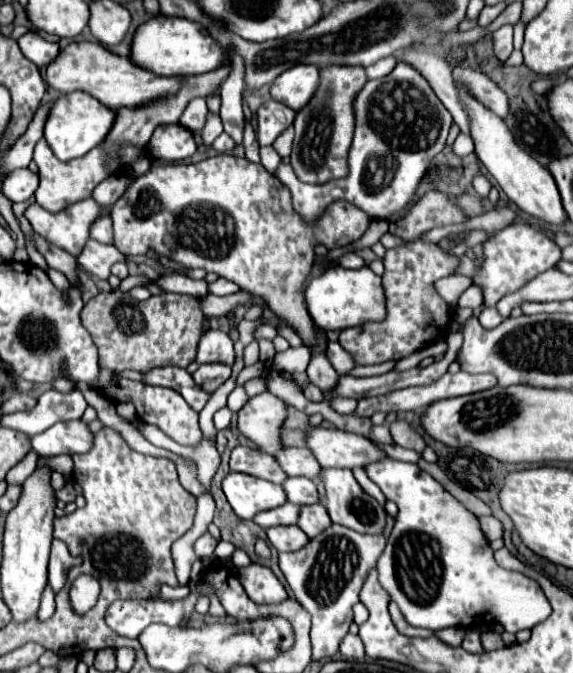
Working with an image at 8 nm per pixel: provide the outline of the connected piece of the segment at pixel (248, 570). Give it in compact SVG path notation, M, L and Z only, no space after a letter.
M252 562L244 568L236 568L236 576L250 600L254 600L256 604L276 604L288 598L284 586L274 576L274 572L262 564Z

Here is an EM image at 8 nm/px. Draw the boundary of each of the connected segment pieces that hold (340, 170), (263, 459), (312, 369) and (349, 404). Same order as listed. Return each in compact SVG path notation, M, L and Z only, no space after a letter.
M320 66L320 84L310 102L296 112L294 144L290 164L296 176L308 184L326 184L328 180L346 178L348 150L354 138L354 98L366 84L364 66Z
M236 446L232 450L230 470L244 472L244 474L250 474L274 484L282 484L288 478L284 470L278 466L278 462L274 460L274 456L262 454L256 448L248 448L248 446Z
M320 352L320 354L312 354L310 366L308 366L308 378L322 392L330 392L330 390L336 388L340 374L332 368L330 360L326 358L326 354Z
M336 398L336 400L330 400L330 406L336 410L336 412L340 412L340 414L350 414L350 412L354 412L354 408L356 408L356 400L354 398Z

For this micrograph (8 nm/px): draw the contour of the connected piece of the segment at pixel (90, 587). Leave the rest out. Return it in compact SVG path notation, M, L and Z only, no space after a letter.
M90 576L76 578L72 584L72 610L76 614L86 614L94 608L100 596L100 582Z

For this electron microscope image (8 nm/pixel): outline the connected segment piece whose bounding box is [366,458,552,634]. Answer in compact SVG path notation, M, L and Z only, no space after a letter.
M386 458L382 462L366 466L366 474L374 484L378 484L382 494L398 506L394 528L388 536L382 556L378 558L376 568L380 586L388 592L390 600L398 604L410 626L442 630L450 626L502 624L506 632L516 634L518 630L532 628L534 624L550 616L552 608L540 584L534 584L534 580L520 572L500 568L492 556L490 540L484 536L478 518L470 510L466 510L454 496L450 496L428 472L410 462Z

